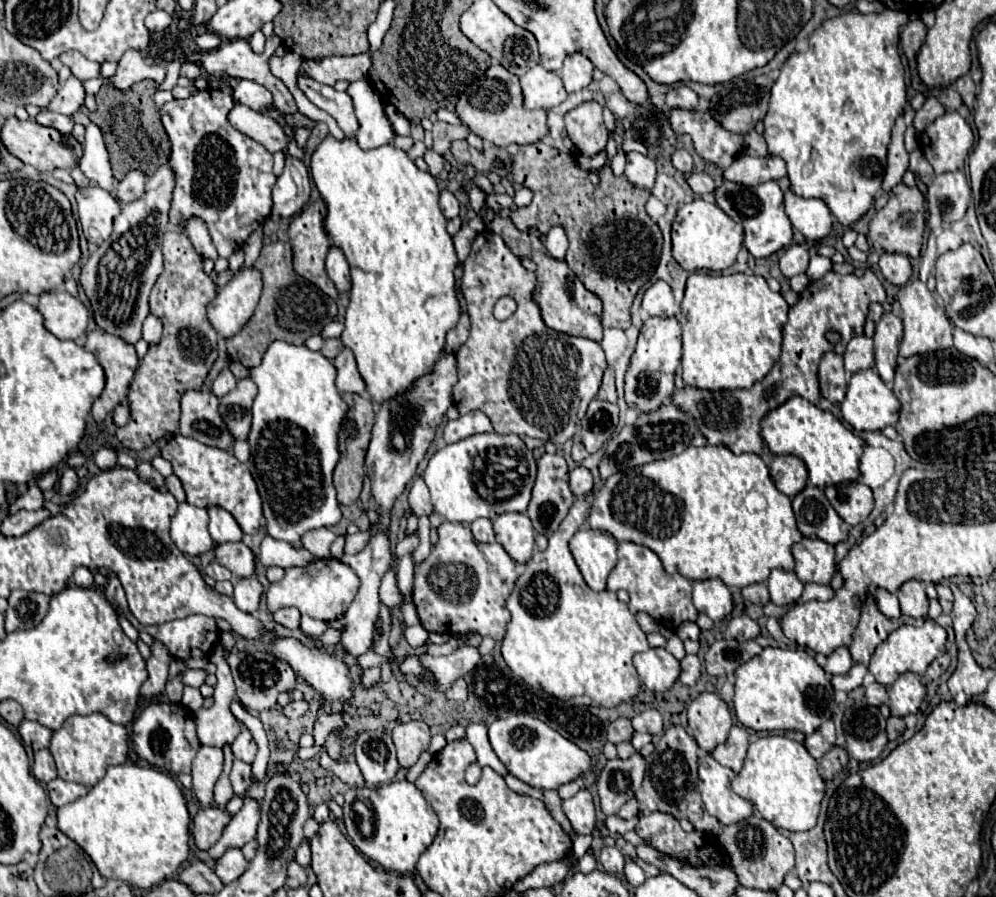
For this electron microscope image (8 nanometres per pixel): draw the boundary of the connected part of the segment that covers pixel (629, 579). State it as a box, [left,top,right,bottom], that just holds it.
[608,542,698,630]

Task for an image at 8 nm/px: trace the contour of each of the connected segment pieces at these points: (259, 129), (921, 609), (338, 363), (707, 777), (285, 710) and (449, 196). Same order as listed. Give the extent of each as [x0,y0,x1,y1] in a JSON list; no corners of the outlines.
[[228,104,290,154],[896,580,928,618],[334,348,366,394],[698,750,754,824],[280,700,308,718],[440,190,460,220]]

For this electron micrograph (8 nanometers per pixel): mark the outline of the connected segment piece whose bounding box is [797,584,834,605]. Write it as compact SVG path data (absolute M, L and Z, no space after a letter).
M806 584L804 594L797 600L797 604L804 604L810 600L816 600L822 594L834 594L834 590L830 586L822 586L822 584Z

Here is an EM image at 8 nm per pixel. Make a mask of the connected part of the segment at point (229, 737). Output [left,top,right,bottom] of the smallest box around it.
[194,642,242,748]

